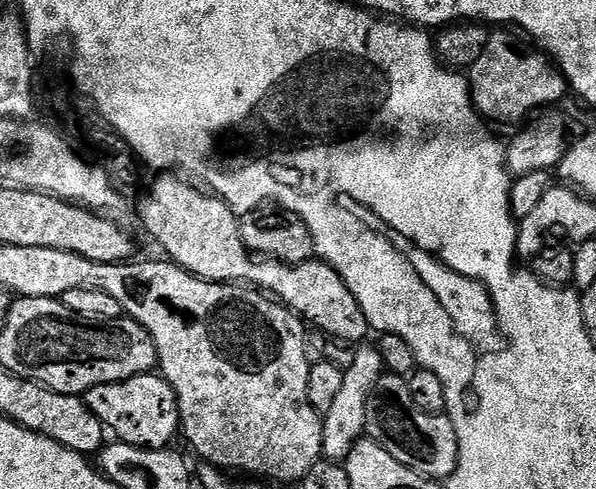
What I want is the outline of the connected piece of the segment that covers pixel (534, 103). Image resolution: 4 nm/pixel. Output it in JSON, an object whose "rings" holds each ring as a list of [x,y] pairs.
{"rings":[[[489,35],[486,50],[482,50],[478,62],[470,69],[472,107],[488,122],[497,120],[500,124],[512,124],[515,120],[523,121],[537,110],[556,106],[570,92],[568,81],[555,63],[543,51],[524,52],[525,37],[515,35]]]}

